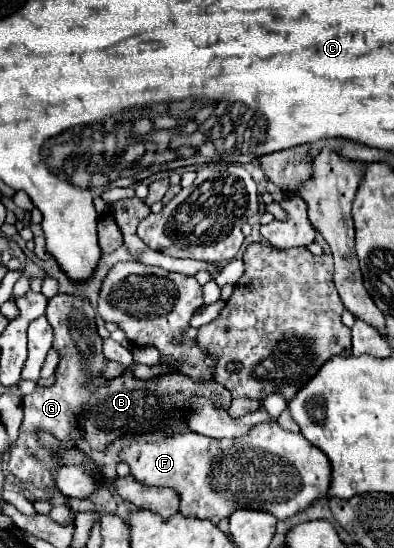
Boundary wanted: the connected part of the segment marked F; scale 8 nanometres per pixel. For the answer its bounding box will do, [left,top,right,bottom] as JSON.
[119,420,331,524]

